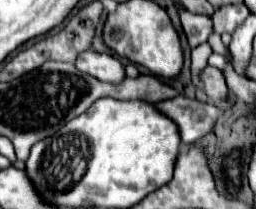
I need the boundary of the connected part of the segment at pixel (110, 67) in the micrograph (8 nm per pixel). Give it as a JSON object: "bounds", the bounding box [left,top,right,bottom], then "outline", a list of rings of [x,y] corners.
{"bounds":[75,50,125,82],"outline":[[[85,50],[83,54],[79,54],[79,58],[75,60],[77,70],[91,74],[103,82],[121,82],[125,78],[125,70],[123,64],[111,56],[111,54],[101,54],[95,50]]]}

